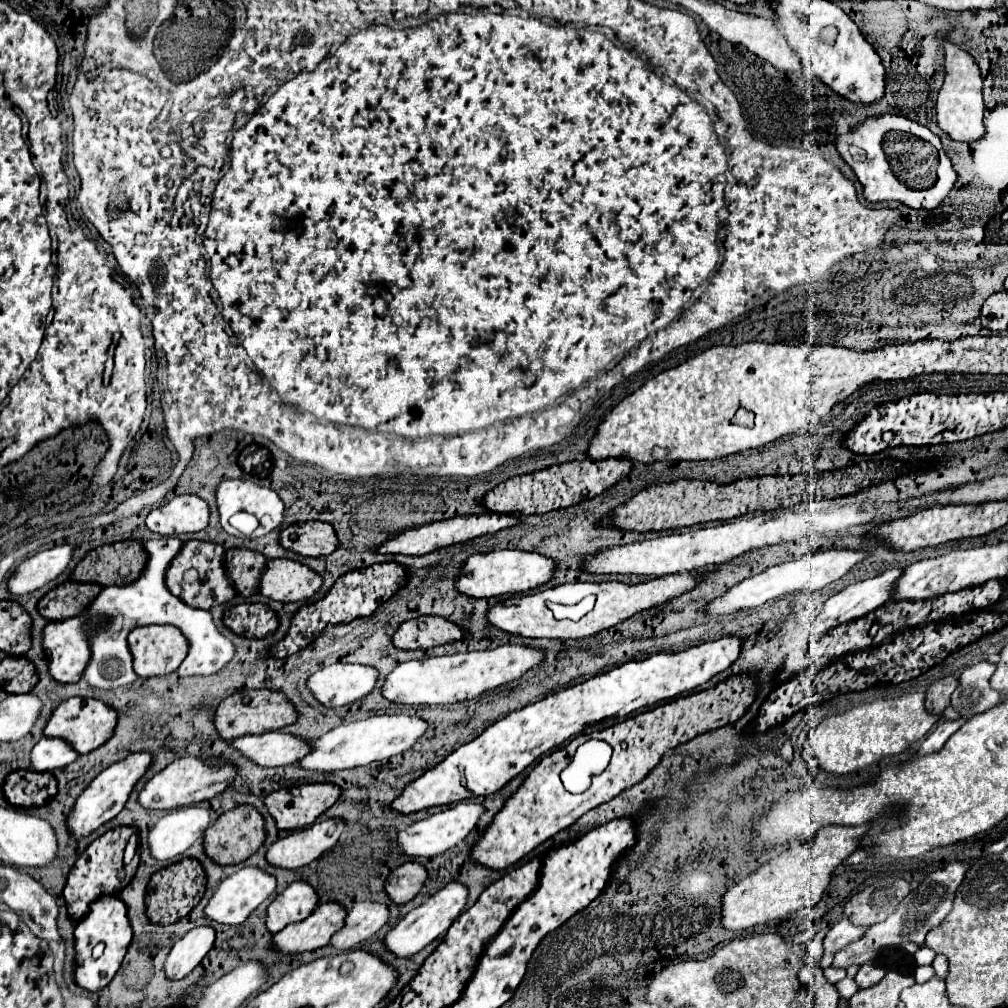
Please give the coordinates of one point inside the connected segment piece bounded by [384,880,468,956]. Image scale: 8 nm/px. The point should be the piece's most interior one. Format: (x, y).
(419, 927)

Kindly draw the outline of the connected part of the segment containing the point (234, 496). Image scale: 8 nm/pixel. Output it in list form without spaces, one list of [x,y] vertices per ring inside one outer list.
[[[224,480],[216,490],[216,498],[220,524],[232,536],[236,536],[236,528],[232,528],[228,520],[236,512],[248,512],[260,520],[260,528],[252,538],[266,536],[284,524],[286,508],[272,488],[262,488],[250,480]]]

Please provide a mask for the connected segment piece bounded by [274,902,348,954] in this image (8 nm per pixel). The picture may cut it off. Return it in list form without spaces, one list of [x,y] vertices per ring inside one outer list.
[[[324,902],[310,914],[310,918],[302,920],[300,924],[286,926],[282,932],[278,932],[274,936],[274,948],[284,954],[296,954],[328,946],[332,934],[344,926],[346,914],[348,912],[342,904]]]

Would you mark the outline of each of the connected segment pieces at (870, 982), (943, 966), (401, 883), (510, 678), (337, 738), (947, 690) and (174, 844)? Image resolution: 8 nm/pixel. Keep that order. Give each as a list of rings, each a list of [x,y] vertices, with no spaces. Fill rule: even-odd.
[[[868,962],[868,964],[860,966],[860,970],[858,970],[858,974],[856,974],[854,980],[856,980],[858,988],[864,990],[864,988],[870,988],[870,986],[876,986],[884,978],[884,974],[886,972],[882,968],[878,968],[872,962]]]
[[[937,954],[932,963],[932,967],[936,975],[942,980],[945,980],[948,974],[948,961],[946,957],[942,954]]]
[[[406,862],[398,866],[386,882],[386,892],[392,902],[406,904],[410,902],[424,886],[428,878],[428,870],[418,862]]]
[[[504,644],[494,650],[482,650],[482,652],[430,656],[424,660],[412,660],[412,662],[400,664],[392,674],[388,674],[382,694],[390,702],[414,704],[414,706],[418,704],[442,706],[442,704],[472,700],[502,684],[520,680],[528,670],[540,666],[544,658],[546,658],[544,648],[534,648],[534,646],[524,646],[524,644]]]
[[[392,714],[392,716],[372,716],[366,720],[350,722],[338,726],[318,740],[312,742],[314,750],[300,760],[300,766],[306,770],[320,770],[320,772],[336,772],[356,766],[366,766],[378,760],[388,760],[410,750],[428,730],[428,722],[420,716],[406,716],[406,714]]]
[[[946,676],[938,682],[934,682],[928,690],[926,690],[926,710],[930,714],[940,716],[946,706],[950,706],[950,694],[954,692],[954,688],[958,686],[958,680],[954,676]]]
[[[196,804],[162,814],[158,824],[148,832],[152,856],[158,860],[170,860],[176,854],[184,854],[196,840],[204,838],[208,826],[210,812]]]

